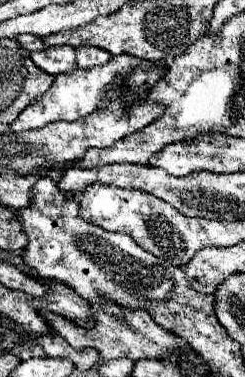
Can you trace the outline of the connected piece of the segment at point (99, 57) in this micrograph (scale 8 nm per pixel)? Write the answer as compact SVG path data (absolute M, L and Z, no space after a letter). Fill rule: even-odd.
M81 47L75 51L77 51L77 67L81 67L81 69L105 65L111 59L111 55L107 51L101 51L99 47Z

